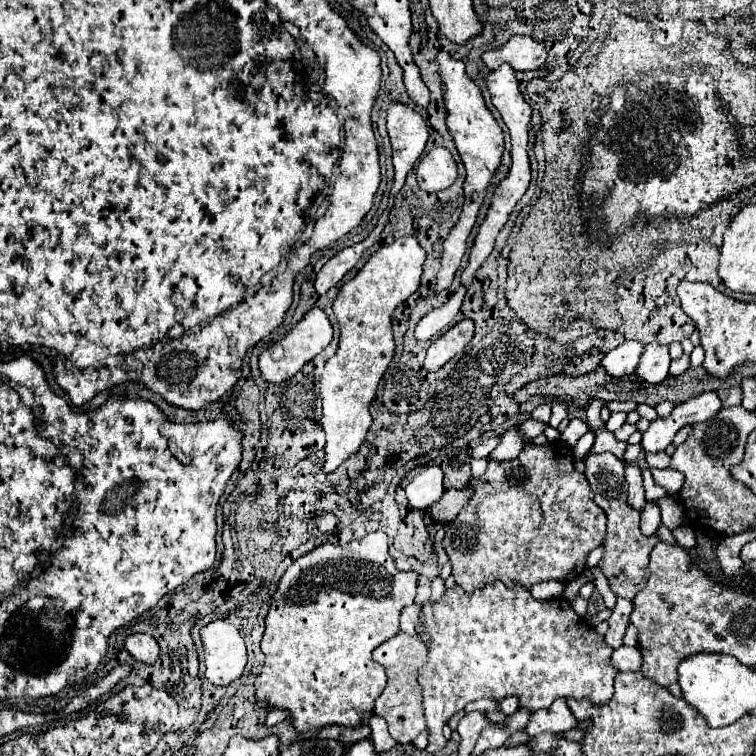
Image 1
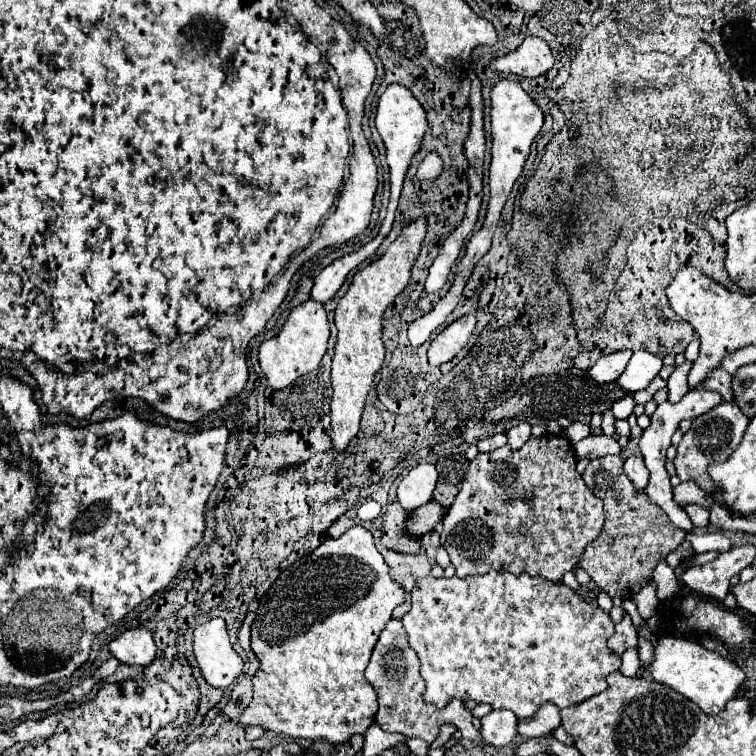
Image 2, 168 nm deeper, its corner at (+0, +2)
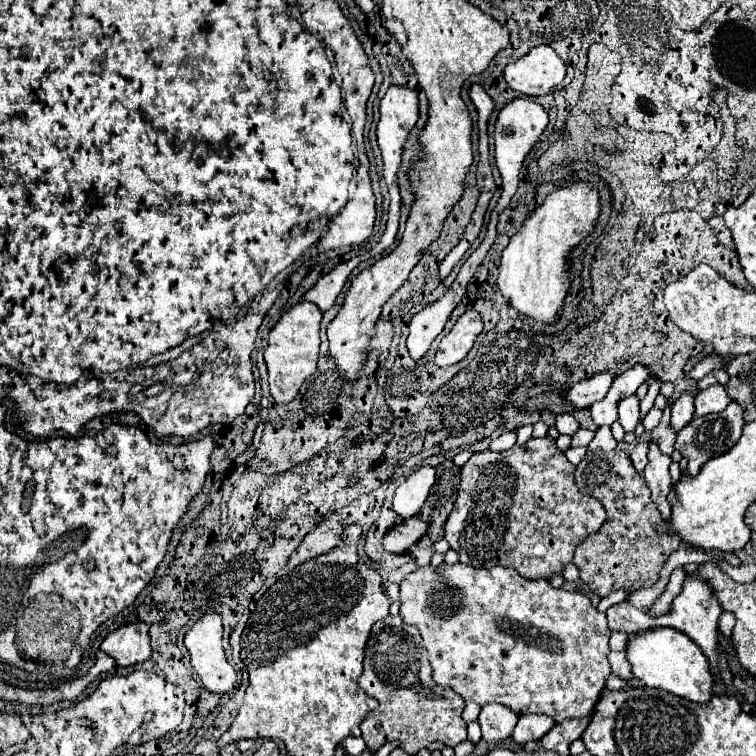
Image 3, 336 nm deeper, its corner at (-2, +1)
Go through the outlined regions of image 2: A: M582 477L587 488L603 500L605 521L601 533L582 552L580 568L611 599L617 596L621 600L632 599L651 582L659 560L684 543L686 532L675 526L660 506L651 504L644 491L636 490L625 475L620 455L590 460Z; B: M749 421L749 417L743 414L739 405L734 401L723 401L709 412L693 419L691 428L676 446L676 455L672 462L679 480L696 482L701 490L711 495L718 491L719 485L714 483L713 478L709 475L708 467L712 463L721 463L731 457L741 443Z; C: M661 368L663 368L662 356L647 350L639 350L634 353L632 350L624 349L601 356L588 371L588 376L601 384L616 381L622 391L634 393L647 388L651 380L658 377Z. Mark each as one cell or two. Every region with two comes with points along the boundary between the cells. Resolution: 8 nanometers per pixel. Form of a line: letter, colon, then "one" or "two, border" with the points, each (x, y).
A: one
B: one
C: two, border (634, 353), (630, 356), (616, 380)

